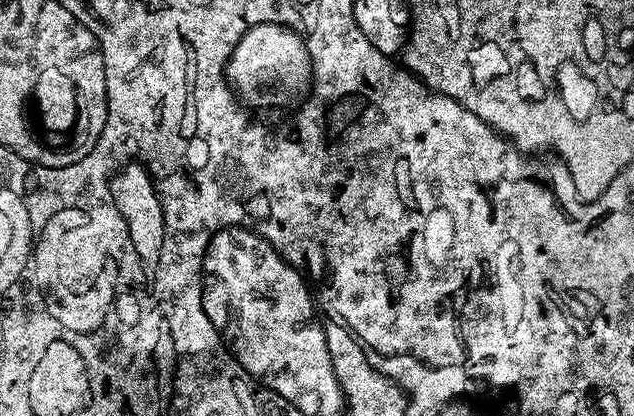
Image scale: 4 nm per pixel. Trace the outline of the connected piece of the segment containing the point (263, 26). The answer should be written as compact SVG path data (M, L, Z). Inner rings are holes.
M266 16L259 21L249 21L244 25L244 35L233 41L234 50L224 65L226 86L235 94L234 101L252 116L252 119L273 125L276 131L297 130L297 119L306 109L316 81L312 68L313 57L309 55L310 43L306 41L302 29L296 28L282 18Z

